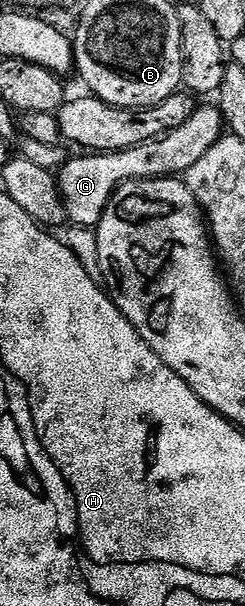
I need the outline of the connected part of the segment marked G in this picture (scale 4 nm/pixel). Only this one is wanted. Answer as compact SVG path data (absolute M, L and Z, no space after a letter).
M214 104L198 106L180 127L153 141L108 154L85 153L68 158L58 170L56 181L66 217L72 226L95 228L117 186L133 180L169 179L186 174L210 147L222 137L225 129L223 115Z

